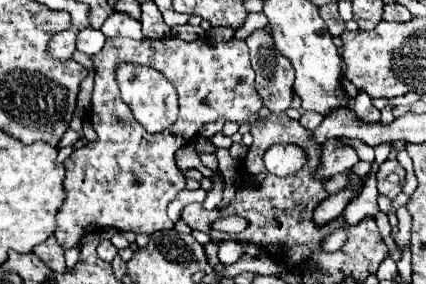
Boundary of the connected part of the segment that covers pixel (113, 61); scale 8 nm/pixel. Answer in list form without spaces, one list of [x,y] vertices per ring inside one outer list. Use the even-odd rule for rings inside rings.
[[[115,37],[107,39],[101,53],[93,55],[95,63],[95,89],[93,89],[93,105],[91,105],[91,123],[97,131],[97,139],[87,143],[81,149],[75,149],[69,159],[65,159],[65,193],[67,199],[61,205],[61,211],[57,213],[57,231],[55,239],[63,249],[79,247],[81,237],[93,231],[103,229],[117,229],[117,231],[133,231],[133,233],[145,233],[153,235],[157,231],[167,231],[173,227],[171,219],[167,217],[167,205],[175,199],[175,195],[185,189],[185,175],[175,165],[175,151],[187,145],[203,125],[213,123],[221,115],[227,117],[227,121],[243,123],[251,113],[259,111],[263,107],[263,99],[259,97],[255,89],[255,73],[249,65],[249,51],[245,47],[245,41],[225,41],[215,43],[209,39],[197,39],[197,41],[183,41],[175,37],[165,39],[129,39],[129,37]],[[121,63],[135,63],[143,67],[153,67],[159,73],[163,73],[165,79],[175,87],[179,95],[179,117],[177,121],[167,127],[161,133],[145,133],[141,129],[141,123],[133,117],[129,105],[121,99],[119,85],[115,81],[115,69]]]

